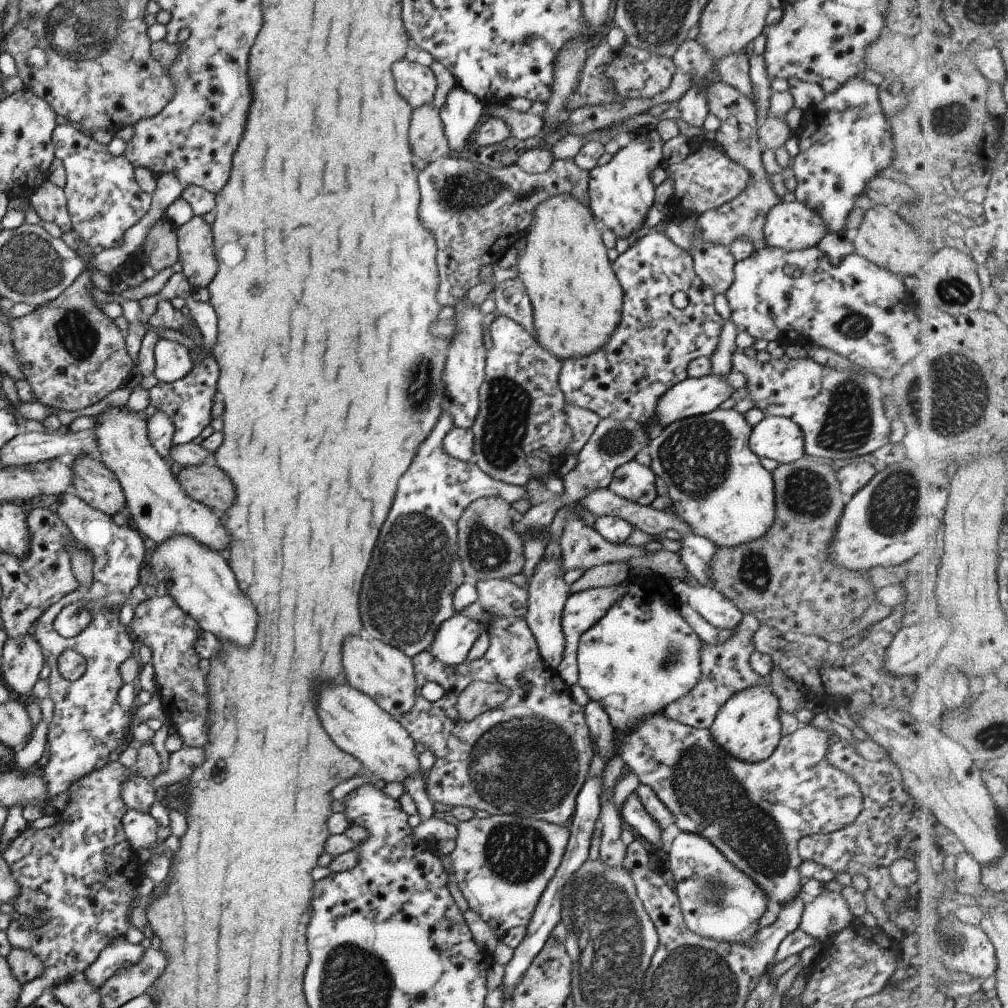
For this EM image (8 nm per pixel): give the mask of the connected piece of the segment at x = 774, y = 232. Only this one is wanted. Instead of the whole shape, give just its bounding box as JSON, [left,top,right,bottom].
[763,202,828,251]

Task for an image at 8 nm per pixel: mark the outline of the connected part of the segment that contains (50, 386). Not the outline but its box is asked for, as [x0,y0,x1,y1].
[6,267,134,412]

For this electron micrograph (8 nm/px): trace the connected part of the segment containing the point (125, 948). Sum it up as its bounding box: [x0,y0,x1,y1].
[80,938,144,988]

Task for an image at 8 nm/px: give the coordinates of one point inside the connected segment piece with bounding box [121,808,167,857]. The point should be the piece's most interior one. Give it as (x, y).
(139, 828)

